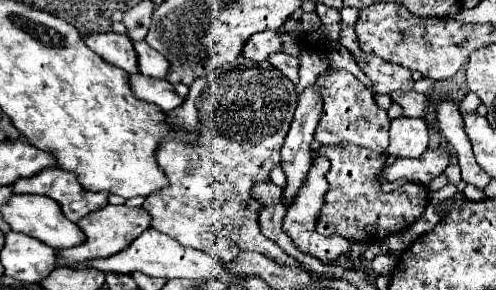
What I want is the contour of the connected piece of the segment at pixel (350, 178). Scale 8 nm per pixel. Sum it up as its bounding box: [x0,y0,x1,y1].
[318,143,428,243]

